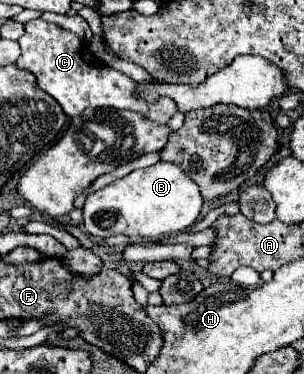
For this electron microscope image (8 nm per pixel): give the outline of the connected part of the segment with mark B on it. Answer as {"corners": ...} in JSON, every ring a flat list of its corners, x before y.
{"corners":[[159,161,91,193,83,205,83,225,89,235,101,239,113,235,159,239,187,231,197,221,201,207,203,197,197,183,175,163]]}

